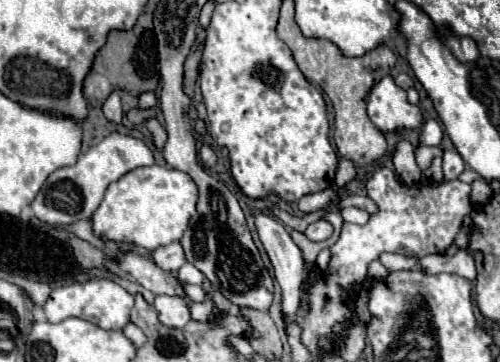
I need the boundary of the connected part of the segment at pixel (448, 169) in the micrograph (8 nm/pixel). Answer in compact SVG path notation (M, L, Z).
M445 150L443 154L443 180L457 180L465 170L463 158L455 150Z

